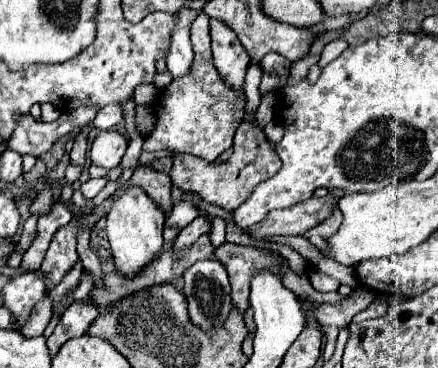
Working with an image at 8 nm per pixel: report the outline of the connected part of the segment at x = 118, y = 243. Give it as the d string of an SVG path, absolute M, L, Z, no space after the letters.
M127 188L115 200L111 212L107 214L107 238L111 244L111 254L115 270L124 276L141 274L163 250L163 224L165 216L155 208L153 200L143 194L143 190Z

